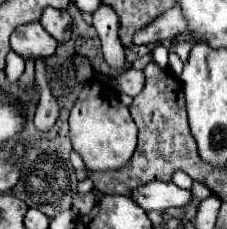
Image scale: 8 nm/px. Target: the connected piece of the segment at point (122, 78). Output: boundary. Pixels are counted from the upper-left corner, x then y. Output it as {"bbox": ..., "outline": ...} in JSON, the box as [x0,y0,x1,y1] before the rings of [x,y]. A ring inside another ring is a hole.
{"bbox":[116,69,144,97],"outline":[[[126,69],[124,73],[118,75],[116,85],[122,93],[128,93],[130,97],[136,97],[144,89],[144,73],[136,69]]]}

